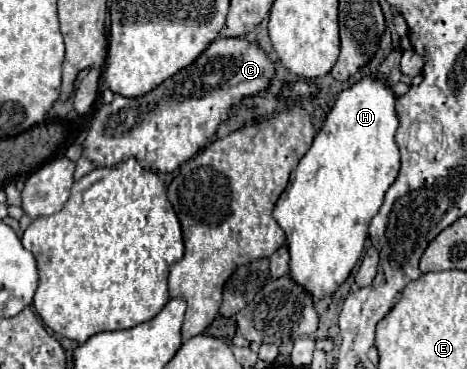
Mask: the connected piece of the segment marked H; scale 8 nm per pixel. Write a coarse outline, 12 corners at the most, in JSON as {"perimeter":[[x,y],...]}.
{"perimeter":[[387,77],[343,89],[273,217],[331,295],[399,173]]}

